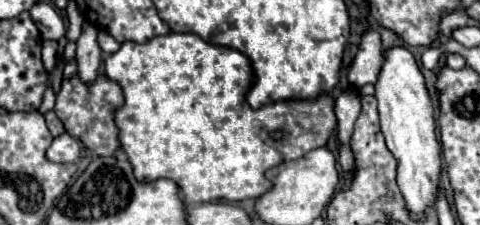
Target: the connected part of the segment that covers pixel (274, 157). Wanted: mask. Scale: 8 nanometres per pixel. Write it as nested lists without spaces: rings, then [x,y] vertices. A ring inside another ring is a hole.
[[[171,32],[155,36],[143,44],[123,42],[117,52],[103,60],[103,74],[117,82],[125,96],[123,106],[115,112],[115,124],[119,128],[121,150],[133,166],[133,174],[141,184],[149,184],[157,178],[173,180],[187,206],[217,200],[239,202],[245,198],[259,198],[271,188],[265,170],[325,146],[337,126],[333,112],[335,100],[329,94],[319,100],[277,102],[253,110],[245,100],[245,92],[253,80],[247,56],[231,48],[209,44],[197,34]],[[273,130],[283,130],[283,138],[271,140],[269,134]]]

